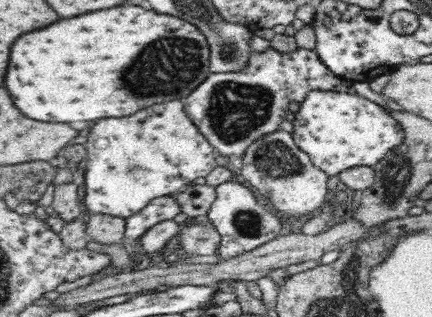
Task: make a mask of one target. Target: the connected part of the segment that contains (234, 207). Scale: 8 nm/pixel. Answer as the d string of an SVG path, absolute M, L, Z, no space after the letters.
M229 181L215 187L215 192L215 200L211 203L206 218L211 220L221 235L222 242L216 254L221 255L223 259L250 252L281 234L285 220L281 220L281 216L273 214L271 210L265 210L265 206L257 202L252 189L244 184Z

